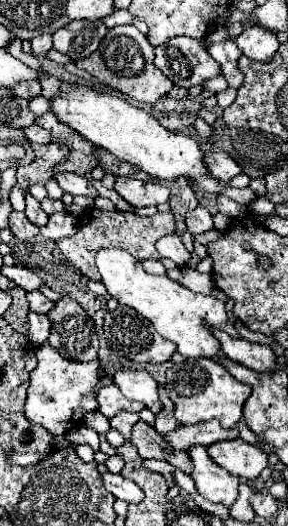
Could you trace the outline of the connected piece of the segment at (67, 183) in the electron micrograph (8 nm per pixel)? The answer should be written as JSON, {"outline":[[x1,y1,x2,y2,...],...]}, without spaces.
{"outline":[[56,174,54,178,60,184,60,188,64,192,70,192,72,196,90,196,90,198,96,198,98,196,96,188,90,188,90,182,84,176,76,176,76,174]]}

